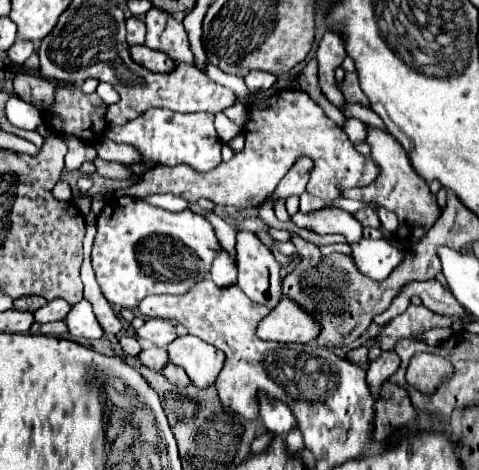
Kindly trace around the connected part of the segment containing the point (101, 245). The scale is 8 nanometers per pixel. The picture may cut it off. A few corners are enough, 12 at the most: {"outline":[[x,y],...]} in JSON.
{"outline":[[114,196],[92,246],[106,300],[186,294],[222,252],[192,210]]}

